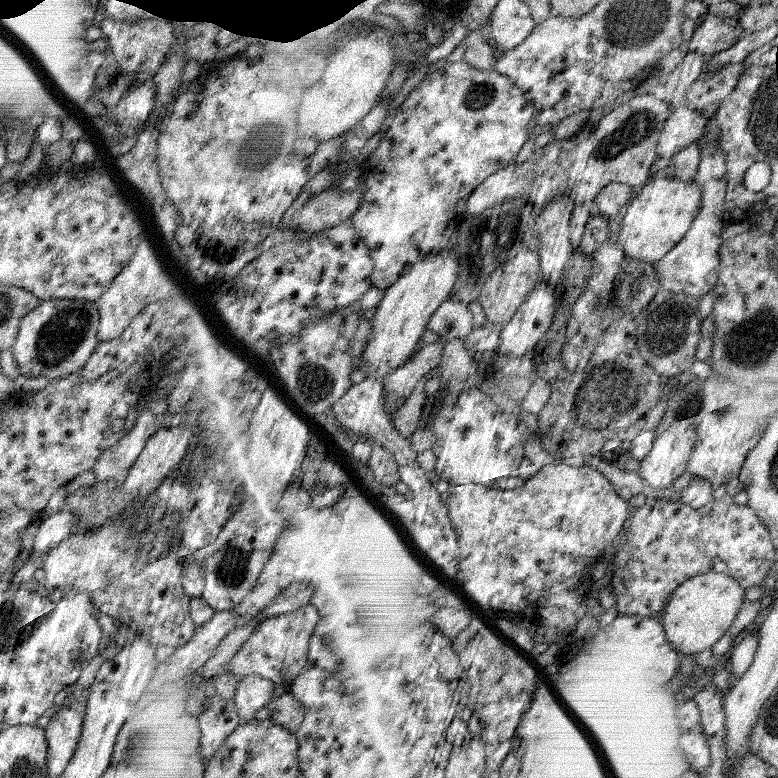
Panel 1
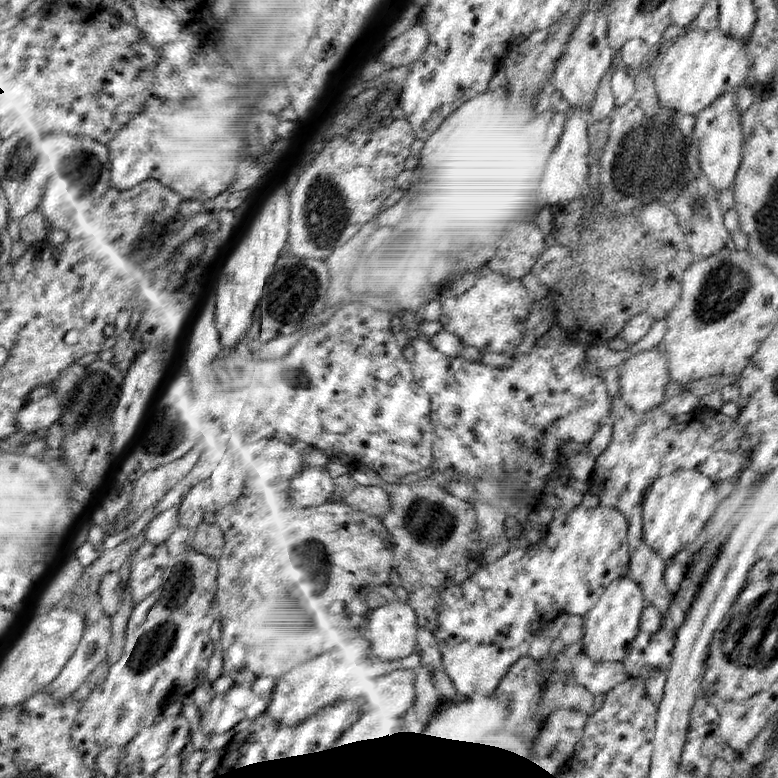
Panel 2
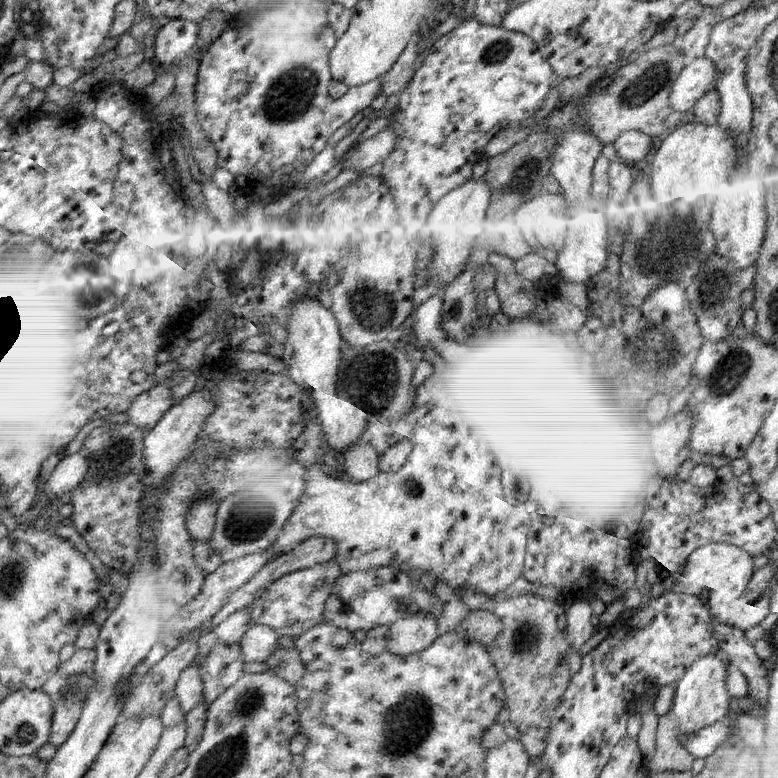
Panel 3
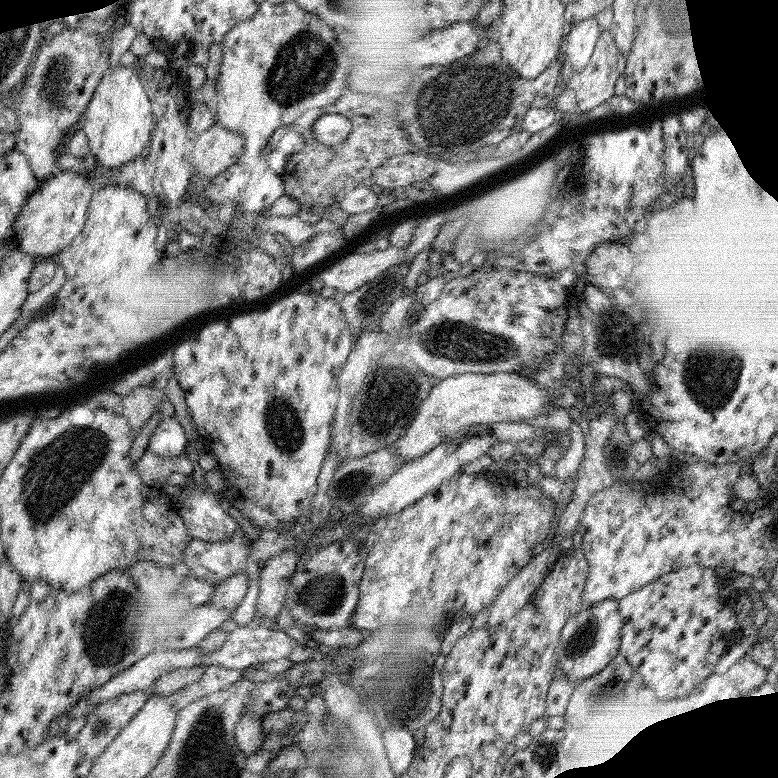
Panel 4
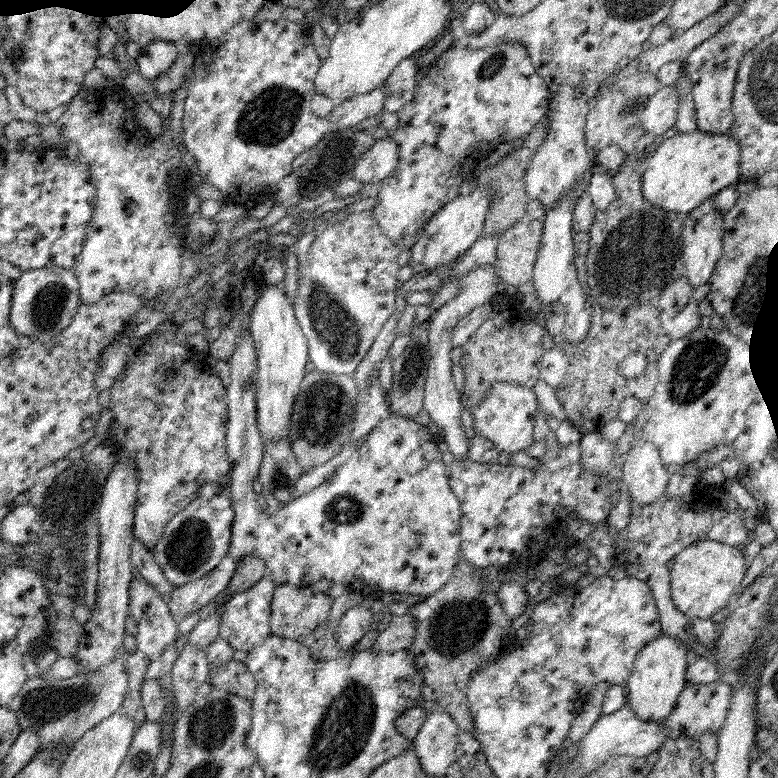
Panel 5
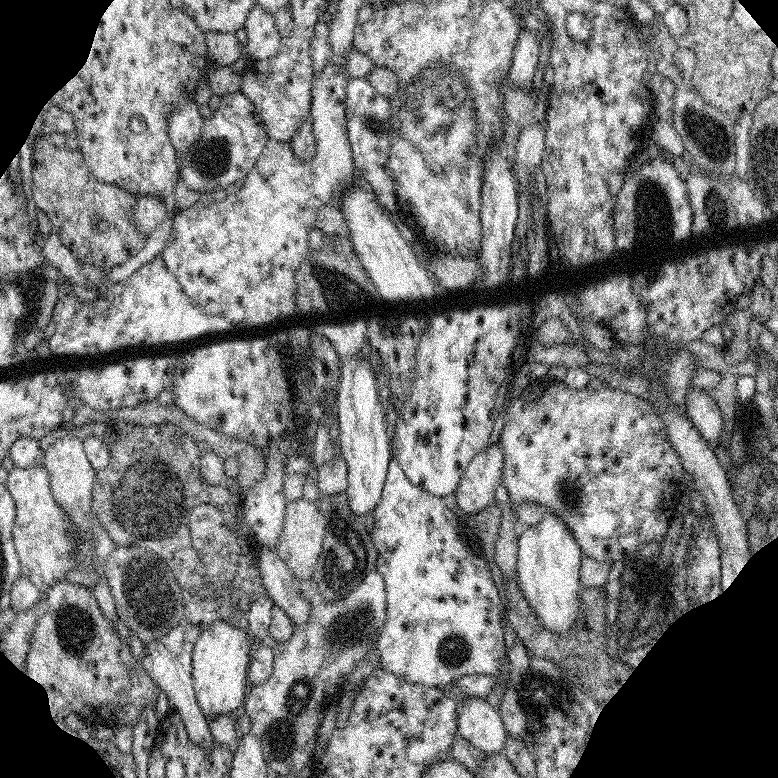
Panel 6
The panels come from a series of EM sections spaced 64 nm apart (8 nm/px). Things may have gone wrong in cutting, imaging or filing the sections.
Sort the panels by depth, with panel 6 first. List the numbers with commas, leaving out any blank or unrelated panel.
6, 1, 3, 2, 5, 4

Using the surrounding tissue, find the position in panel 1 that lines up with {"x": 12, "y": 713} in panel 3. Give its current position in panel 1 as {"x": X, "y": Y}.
{"x": 5, "y": 750}

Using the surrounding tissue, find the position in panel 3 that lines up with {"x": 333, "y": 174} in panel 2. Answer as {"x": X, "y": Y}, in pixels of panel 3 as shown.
{"x": 361, "y": 263}

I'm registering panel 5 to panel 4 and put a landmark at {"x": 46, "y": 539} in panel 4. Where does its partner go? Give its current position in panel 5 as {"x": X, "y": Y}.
{"x": 287, "y": 761}

